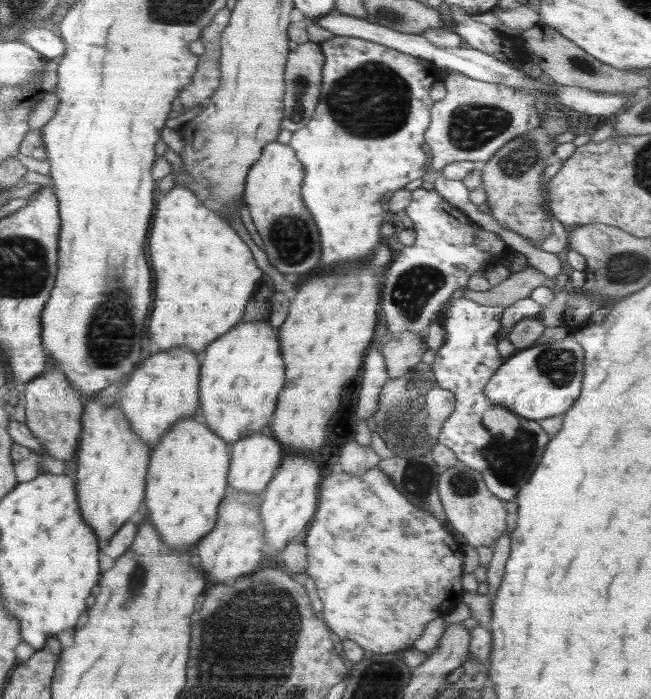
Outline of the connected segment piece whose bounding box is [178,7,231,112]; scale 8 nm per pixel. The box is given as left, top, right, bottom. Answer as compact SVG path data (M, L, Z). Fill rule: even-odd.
M220 9L212 22L202 29L199 40L204 45L204 54L199 56L198 66L190 84L184 86L179 92L178 99L182 103L182 111L189 111L196 105L202 105L218 88L221 80L221 36L228 26L231 9Z

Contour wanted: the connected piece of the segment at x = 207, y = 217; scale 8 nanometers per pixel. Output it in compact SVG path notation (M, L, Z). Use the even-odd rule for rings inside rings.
M177 185L164 192L164 198L158 202L148 238L150 260L156 272L154 310L148 326L148 338L156 343L160 352L176 346L186 346L190 352L201 355L210 342L241 322L246 304L264 273L256 265L248 245L226 222L228 220L208 210L202 200L198 202L198 198L190 190Z

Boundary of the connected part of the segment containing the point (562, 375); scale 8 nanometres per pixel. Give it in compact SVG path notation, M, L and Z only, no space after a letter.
M571 332L563 339L532 345L504 359L494 376L486 383L483 392L494 406L504 406L520 418L539 422L556 415L564 416L574 400L580 396L584 360L585 350L576 342Z

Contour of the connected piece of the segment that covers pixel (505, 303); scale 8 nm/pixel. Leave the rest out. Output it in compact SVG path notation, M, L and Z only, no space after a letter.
M526 266L519 272L511 273L505 277L504 282L500 282L499 286L492 287L487 292L473 292L466 289L463 297L483 305L500 306L505 309L514 302L529 297L532 290L543 286L545 280L546 275L542 271Z

